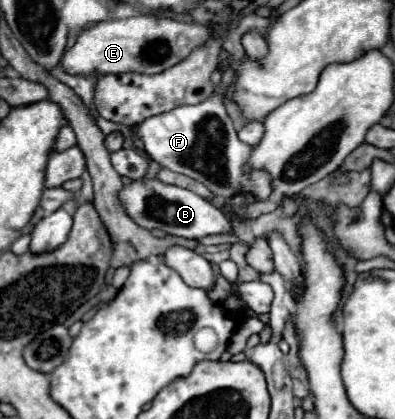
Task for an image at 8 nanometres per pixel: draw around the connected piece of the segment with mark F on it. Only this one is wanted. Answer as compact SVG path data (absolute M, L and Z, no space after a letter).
M225 64L223 82L219 88L215 88L215 94L211 94L207 102L201 102L195 106L179 106L171 112L151 116L135 124L131 132L143 142L145 154L151 160L155 160L161 168L167 168L203 182L217 196L231 198L233 194L249 192L249 194L255 194L257 198L267 198L271 192L269 174L259 170L251 170L249 174L243 174L241 170L253 148L249 144L243 144L237 138L233 122L227 116L227 110L223 104L223 94L233 82L233 76L235 76L235 70L229 64Z

